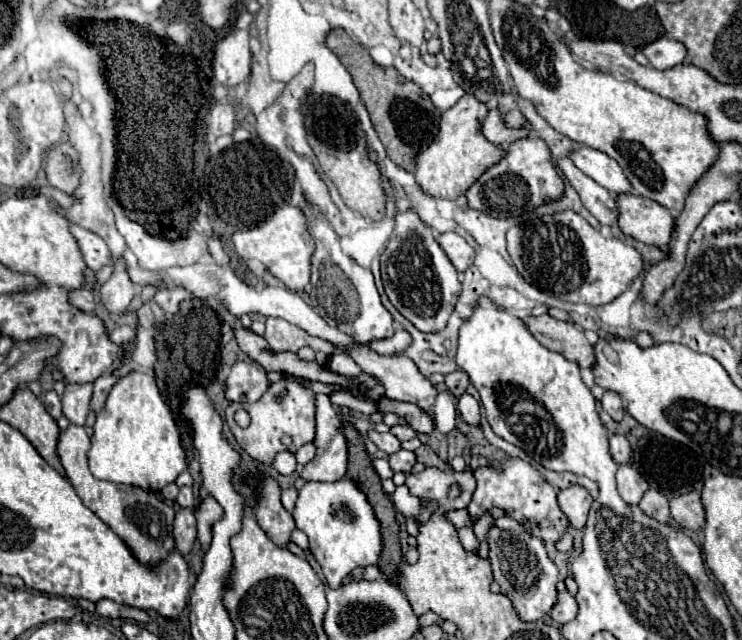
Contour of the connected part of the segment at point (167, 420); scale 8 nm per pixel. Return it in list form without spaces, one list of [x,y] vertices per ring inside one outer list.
[[[132,372],[118,380],[110,390],[104,408],[96,416],[88,460],[90,472],[96,478],[152,492],[162,490],[188,468],[178,426],[168,404],[160,396],[156,378]]]

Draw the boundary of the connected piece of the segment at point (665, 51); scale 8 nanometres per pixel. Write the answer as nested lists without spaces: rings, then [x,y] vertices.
[[[658,38],[652,44],[648,44],[642,52],[656,70],[674,68],[676,64],[682,64],[686,58],[686,46],[670,38]]]

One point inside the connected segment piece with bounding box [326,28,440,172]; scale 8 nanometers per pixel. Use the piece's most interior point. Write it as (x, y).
(406, 121)

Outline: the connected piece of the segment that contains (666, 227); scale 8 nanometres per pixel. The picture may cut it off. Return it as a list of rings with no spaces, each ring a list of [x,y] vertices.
[[[634,192],[616,194],[614,200],[618,208],[616,224],[624,234],[658,248],[668,246],[668,236],[672,236],[674,218],[664,206]]]

